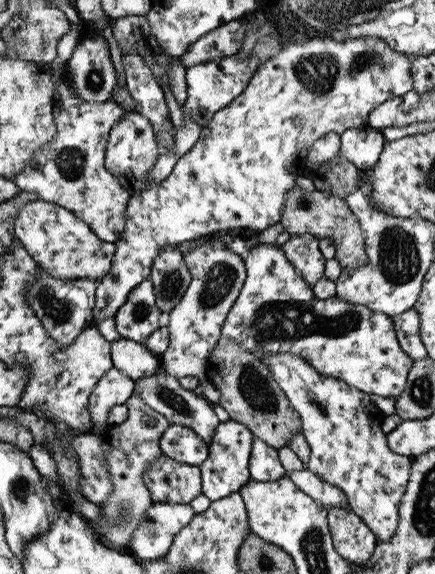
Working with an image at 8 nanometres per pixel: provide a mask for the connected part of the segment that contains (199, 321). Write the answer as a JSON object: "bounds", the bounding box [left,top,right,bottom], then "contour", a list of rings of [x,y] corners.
{"bounds":[160,240,248,404],"contour":[[[224,240],[198,242],[184,254],[184,258],[190,268],[192,282],[182,300],[178,302],[178,306],[170,312],[168,320],[170,344],[168,350],[160,354],[160,366],[164,366],[166,372],[174,378],[182,376],[198,378],[202,386],[202,398],[212,404],[218,404],[220,390],[208,378],[210,354],[214,352],[218,340],[222,338],[222,328],[226,326],[228,314],[242,292],[242,286],[248,278],[248,270],[240,254],[232,252]]]}

